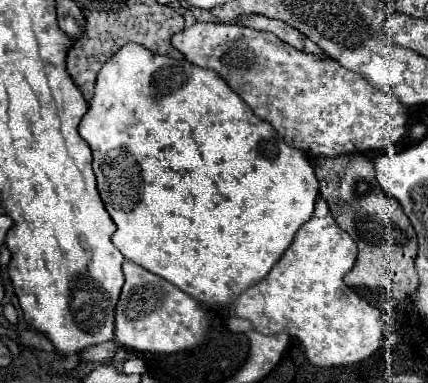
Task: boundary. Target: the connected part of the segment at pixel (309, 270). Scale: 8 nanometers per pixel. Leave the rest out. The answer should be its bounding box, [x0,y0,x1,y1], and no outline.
[235,199,388,367]

